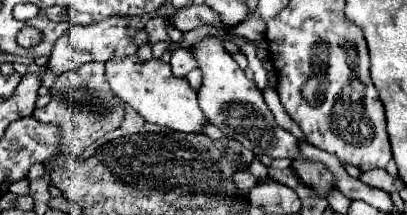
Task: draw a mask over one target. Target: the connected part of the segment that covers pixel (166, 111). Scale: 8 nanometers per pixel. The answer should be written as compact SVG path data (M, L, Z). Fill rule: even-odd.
M138 55L130 57L114 57L106 61L106 81L112 91L130 107L134 107L148 123L164 125L182 133L204 133L204 125L208 119L198 107L196 91L190 87L186 77L174 77L170 71L170 63L162 59L142 61Z

